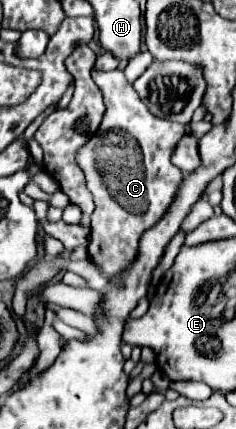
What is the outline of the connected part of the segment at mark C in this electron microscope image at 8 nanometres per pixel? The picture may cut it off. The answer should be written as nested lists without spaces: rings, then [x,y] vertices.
[[[92,71],[96,85],[104,93],[104,117],[96,131],[96,155],[88,157],[88,143],[78,149],[76,165],[84,171],[86,187],[94,195],[96,209],[92,213],[92,235],[88,255],[104,275],[122,271],[136,257],[136,243],[144,229],[152,227],[168,205],[182,181],[180,169],[170,163],[176,141],[186,133],[184,125],[154,117],[140,101],[138,93],[126,81],[122,71]]]

